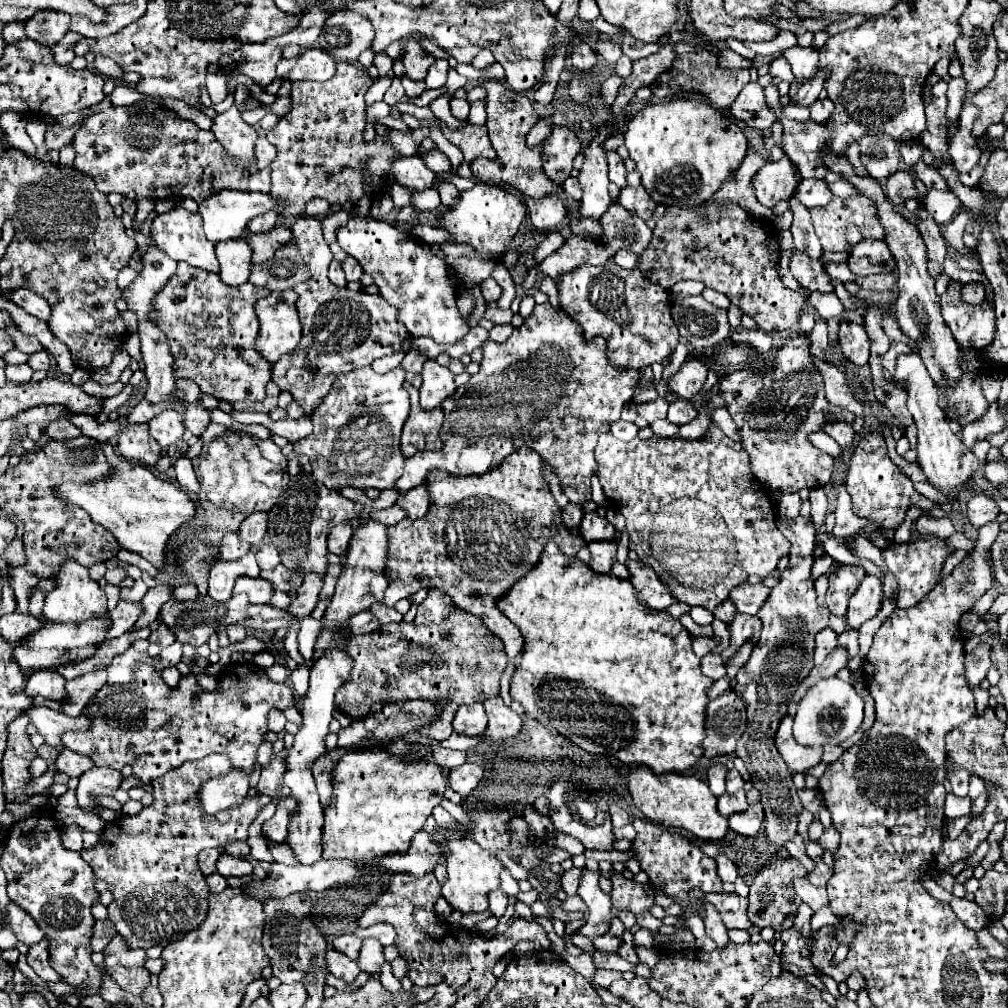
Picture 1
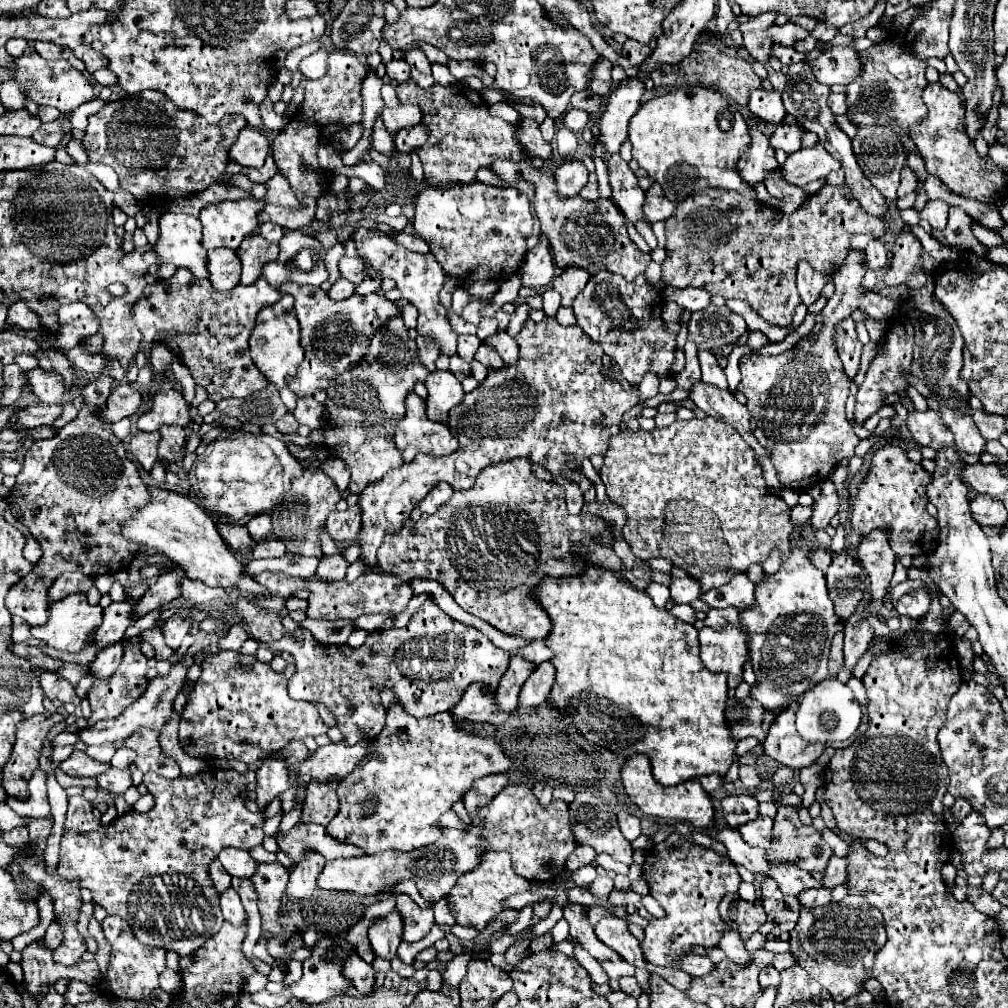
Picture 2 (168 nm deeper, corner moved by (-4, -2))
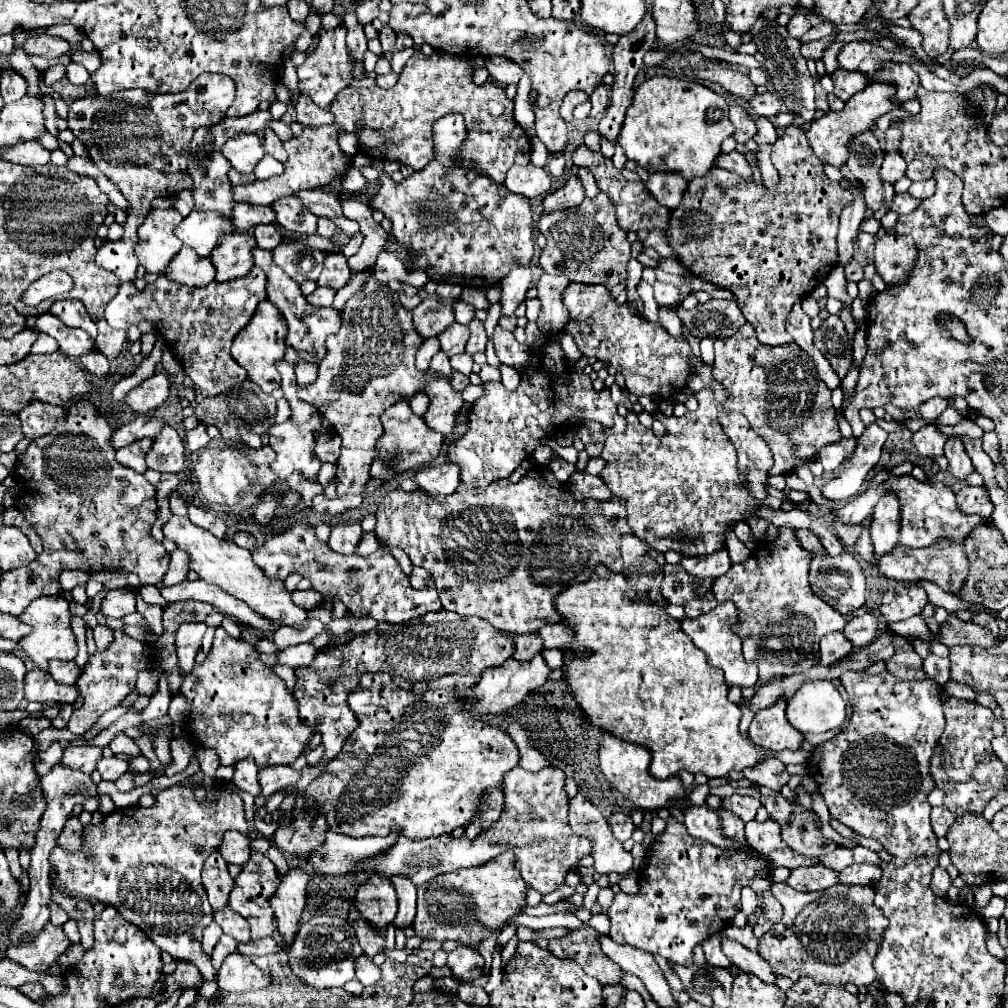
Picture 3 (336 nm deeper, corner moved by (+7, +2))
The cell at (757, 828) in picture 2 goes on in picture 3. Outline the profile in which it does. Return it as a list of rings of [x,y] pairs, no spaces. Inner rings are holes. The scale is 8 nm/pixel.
[[[771,820],[747,822],[745,824],[745,840],[751,848],[765,854],[775,866],[785,866],[785,868],[793,870],[799,866],[811,866],[811,864],[819,862],[819,860],[807,860],[801,854],[797,856],[791,848],[787,848],[787,844],[781,840],[779,824],[771,822]]]

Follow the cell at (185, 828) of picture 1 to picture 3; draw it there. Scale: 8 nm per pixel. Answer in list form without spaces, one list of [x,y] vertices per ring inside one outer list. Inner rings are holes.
[[[215,782],[211,792],[217,794],[217,800],[207,796],[207,804],[201,804],[193,788],[181,784],[157,790],[153,794],[157,802],[151,808],[123,808],[107,814],[97,826],[87,824],[79,852],[65,854],[59,846],[51,852],[53,886],[69,896],[81,896],[87,888],[87,896],[105,906],[115,906],[125,920],[139,926],[163,952],[197,964],[205,982],[215,978],[211,958],[201,950],[201,936],[213,922],[213,908],[201,884],[201,868],[227,830],[249,834],[239,790],[233,782]]]

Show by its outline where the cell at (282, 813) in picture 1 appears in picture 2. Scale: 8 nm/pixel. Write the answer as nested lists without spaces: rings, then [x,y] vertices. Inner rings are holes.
[[[318,824],[294,826],[288,834],[276,836],[276,840],[278,840],[278,846],[292,858],[294,864],[298,864],[308,850],[322,854],[326,860],[352,858],[352,856],[364,854],[364,850],[358,850],[356,846],[330,838],[330,834],[326,832],[326,826],[318,826]]]

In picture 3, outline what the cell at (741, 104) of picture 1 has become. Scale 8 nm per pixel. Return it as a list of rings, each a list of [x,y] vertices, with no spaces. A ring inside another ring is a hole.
[[[765,92],[765,94],[757,94],[755,98],[749,100],[749,108],[757,114],[757,116],[763,116],[763,118],[771,118],[775,116],[779,110],[781,110],[781,100],[771,94],[771,92]]]

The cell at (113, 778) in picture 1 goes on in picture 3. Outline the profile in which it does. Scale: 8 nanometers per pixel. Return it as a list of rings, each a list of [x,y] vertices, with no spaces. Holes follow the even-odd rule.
[[[101,758],[97,762],[97,772],[101,774],[103,780],[115,782],[121,774],[125,774],[125,770],[127,770],[127,762],[119,758]]]

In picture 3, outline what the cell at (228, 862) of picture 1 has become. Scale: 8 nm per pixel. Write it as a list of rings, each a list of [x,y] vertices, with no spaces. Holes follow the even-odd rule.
[[[235,830],[227,832],[223,836],[223,842],[219,844],[217,852],[223,856],[225,862],[229,864],[245,864],[247,858],[251,856],[251,848],[249,848],[249,836],[239,834]]]

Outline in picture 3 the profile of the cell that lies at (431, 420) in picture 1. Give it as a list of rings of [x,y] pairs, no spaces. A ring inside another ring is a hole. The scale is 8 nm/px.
[[[397,402],[395,406],[387,408],[381,414],[381,424],[385,428],[383,436],[377,442],[379,448],[379,462],[373,462],[371,466],[371,476],[373,478],[383,478],[385,484],[393,482],[399,474],[407,472],[407,470],[415,470],[425,466],[427,462],[435,460],[441,452],[443,446],[443,434],[431,430],[421,416],[413,414],[413,410],[409,408],[409,404],[405,402]]]

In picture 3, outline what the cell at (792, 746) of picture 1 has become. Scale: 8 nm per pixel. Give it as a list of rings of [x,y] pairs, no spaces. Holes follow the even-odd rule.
[[[779,700],[775,706],[765,708],[755,714],[749,726],[749,738],[763,750],[781,752],[781,750],[799,750],[803,744],[803,734],[795,730],[785,718],[785,700]]]

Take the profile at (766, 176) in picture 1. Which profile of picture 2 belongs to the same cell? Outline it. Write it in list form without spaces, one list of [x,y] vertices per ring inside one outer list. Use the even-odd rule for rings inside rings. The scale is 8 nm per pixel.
[[[816,142],[812,148],[802,148],[798,154],[790,154],[782,166],[782,176],[796,186],[806,186],[810,180],[826,178],[834,170],[840,170],[840,162]]]

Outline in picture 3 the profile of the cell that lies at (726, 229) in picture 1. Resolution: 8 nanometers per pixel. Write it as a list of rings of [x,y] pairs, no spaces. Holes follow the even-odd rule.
[[[799,126],[785,128],[773,144],[772,162],[779,170],[779,188],[775,192],[763,184],[755,184],[753,180],[743,182],[743,178],[735,178],[735,174],[717,166],[711,168],[711,174],[693,178],[687,184],[681,204],[671,212],[665,232],[677,260],[691,276],[699,276],[715,288],[731,290],[737,296],[737,304],[743,310],[745,320],[753,324],[757,338],[763,344],[781,346],[791,342],[791,336],[785,332],[785,324],[795,300],[807,296],[815,286],[819,286],[837,264],[835,238],[839,216],[843,208],[853,202],[853,194],[825,176],[823,164],[811,154],[805,132]]]

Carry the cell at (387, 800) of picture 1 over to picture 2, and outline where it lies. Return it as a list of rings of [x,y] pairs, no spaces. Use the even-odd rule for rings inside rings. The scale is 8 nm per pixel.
[[[394,702],[386,712],[386,726],[376,738],[376,745],[380,746],[378,752],[370,752],[362,758],[356,770],[338,784],[340,812],[328,824],[328,832],[334,838],[364,848],[368,854],[387,850],[404,852],[406,848],[422,848],[436,842],[442,834],[438,818],[442,812],[452,810],[456,802],[462,802],[474,780],[488,774],[506,774],[512,768],[512,760],[504,754],[504,748],[498,742],[464,732],[448,712],[414,718],[404,712],[400,702]]]

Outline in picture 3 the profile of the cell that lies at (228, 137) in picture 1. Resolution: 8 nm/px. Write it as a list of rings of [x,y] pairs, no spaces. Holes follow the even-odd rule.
[[[239,134],[237,138],[227,140],[227,144],[223,146],[223,156],[237,172],[251,174],[257,162],[265,156],[265,150],[257,134]]]

